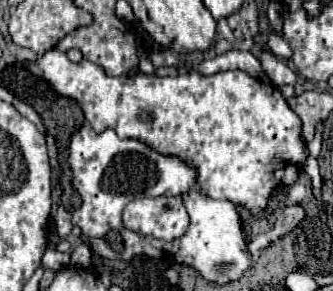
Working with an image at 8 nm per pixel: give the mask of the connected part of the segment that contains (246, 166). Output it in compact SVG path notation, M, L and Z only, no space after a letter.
M58 47L42 53L34 63L42 69L44 79L60 95L76 99L80 103L86 119L96 133L104 131L106 127L116 127L116 133L120 137L140 139L162 155L178 155L190 161L206 195L240 203L250 209L250 213L258 213L266 207L266 201L270 199L274 187L292 185L298 177L302 161L306 159L306 145L300 139L300 119L288 107L282 93L274 85L262 83L260 79L250 77L240 69L222 71L210 77L202 77L196 73L180 73L178 77L158 77L144 73L136 73L134 77L108 77L102 67L86 59L82 59L80 63L70 61L68 55Z

